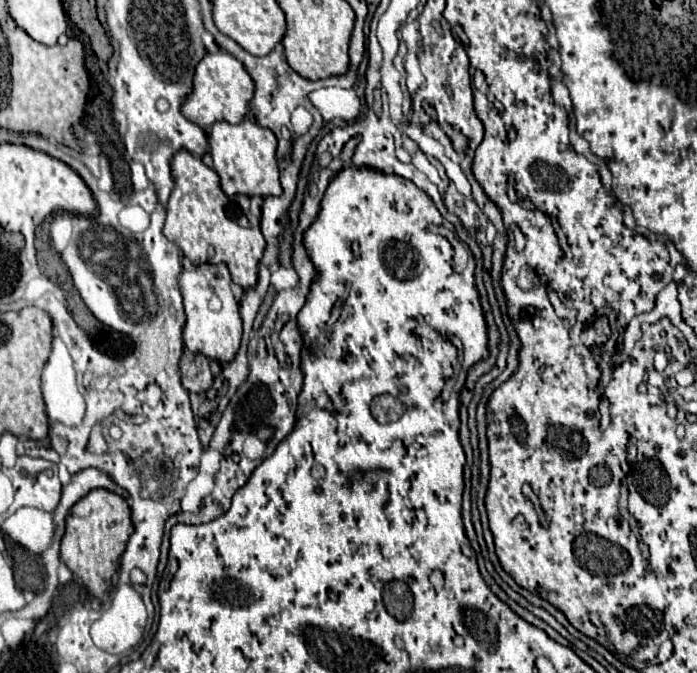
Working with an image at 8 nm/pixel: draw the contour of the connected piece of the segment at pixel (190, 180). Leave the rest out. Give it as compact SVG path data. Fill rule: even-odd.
M179 150L171 158L171 176L173 192L167 202L167 218L163 224L167 240L175 242L189 262L225 262L235 284L241 288L253 286L257 282L257 264L263 256L265 240L259 228L259 218L249 212L249 198L247 204L237 198L227 198L219 186L215 170L187 150Z

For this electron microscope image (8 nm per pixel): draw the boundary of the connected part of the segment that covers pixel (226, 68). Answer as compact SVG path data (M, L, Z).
M217 50L215 54L207 52L203 60L195 66L193 90L189 96L183 98L181 114L201 128L213 126L217 120L237 124L247 114L247 106L253 96L253 90L255 90L255 84L251 76L235 56L231 56L225 50Z

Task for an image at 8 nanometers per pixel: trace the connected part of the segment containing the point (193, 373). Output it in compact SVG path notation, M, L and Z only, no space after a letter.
M185 350L179 360L179 374L181 374L181 384L189 392L205 392L213 384L213 374L203 354L189 354Z

